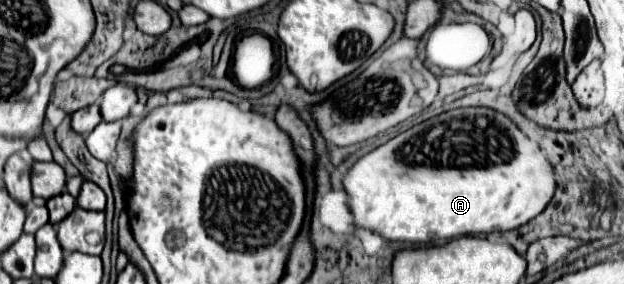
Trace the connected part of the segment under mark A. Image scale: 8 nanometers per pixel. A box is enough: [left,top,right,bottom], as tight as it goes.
[341,108,555,244]

